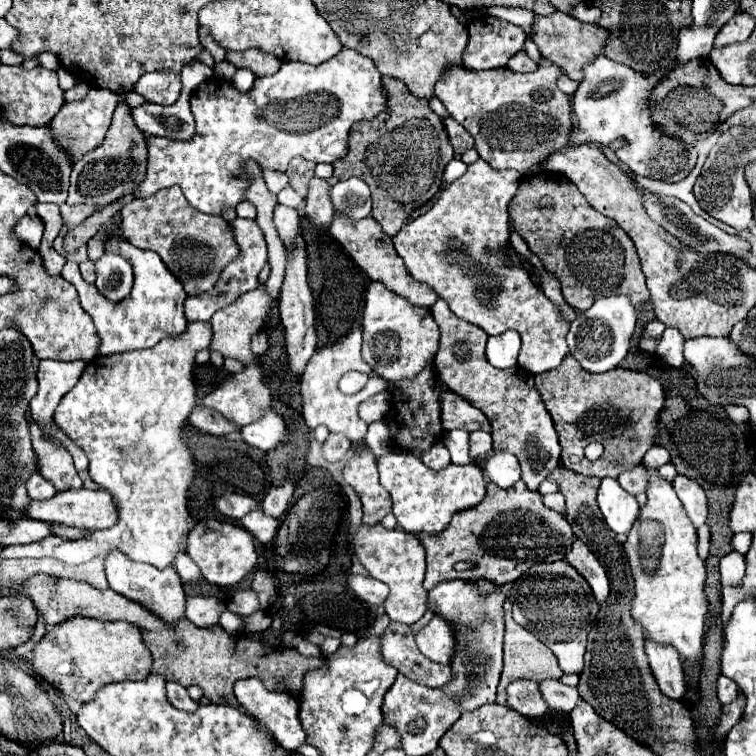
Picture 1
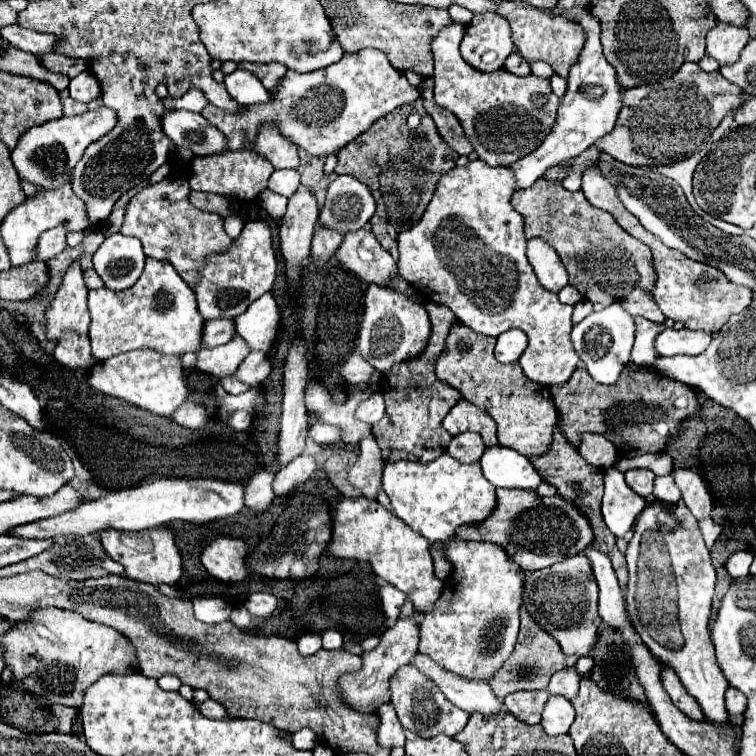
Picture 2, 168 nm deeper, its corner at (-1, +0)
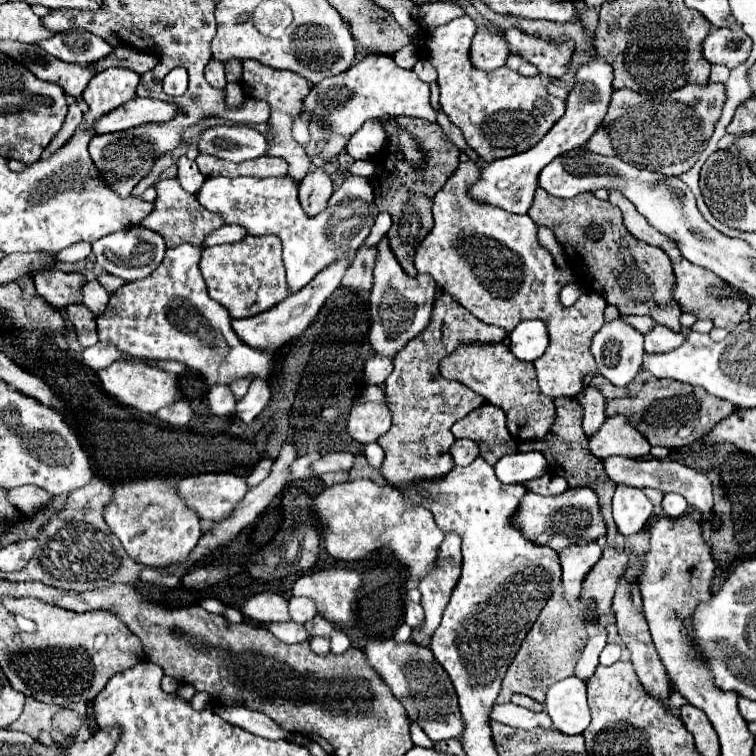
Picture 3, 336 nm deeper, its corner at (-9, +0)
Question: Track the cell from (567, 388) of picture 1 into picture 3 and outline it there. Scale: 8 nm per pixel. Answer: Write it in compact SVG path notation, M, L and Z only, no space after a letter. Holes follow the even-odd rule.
M644 368L624 388L616 388L600 374L592 378L590 386L600 390L602 396L606 398L606 418L620 416L620 414L626 416L628 422L636 430L640 430L642 436L652 446L666 446L666 448L688 446L700 440L704 434L708 434L716 422L730 416L732 410L736 408L728 400L706 394L706 390L700 390L700 388L694 388L694 386L688 386L670 378L656 378Z

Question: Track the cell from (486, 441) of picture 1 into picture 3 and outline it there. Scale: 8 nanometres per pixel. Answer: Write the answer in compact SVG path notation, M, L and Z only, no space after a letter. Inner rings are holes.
M456 440L450 448L450 454L458 466L468 466L478 458L480 446L478 442L472 442L472 440Z

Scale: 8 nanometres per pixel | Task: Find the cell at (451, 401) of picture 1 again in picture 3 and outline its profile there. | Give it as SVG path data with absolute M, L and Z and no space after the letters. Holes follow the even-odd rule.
M482 404L452 426L456 438L470 438L480 444L480 456L496 464L504 454L518 450L516 440L508 434L504 412L494 404Z

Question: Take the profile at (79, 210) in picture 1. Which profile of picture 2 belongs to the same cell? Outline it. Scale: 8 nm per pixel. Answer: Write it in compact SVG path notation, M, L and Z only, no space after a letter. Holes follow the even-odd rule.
M58 226L58 228L52 228L52 230L46 230L38 244L36 244L36 262L48 262L52 260L56 254L60 254L64 248L66 248L66 234L64 234L64 226Z

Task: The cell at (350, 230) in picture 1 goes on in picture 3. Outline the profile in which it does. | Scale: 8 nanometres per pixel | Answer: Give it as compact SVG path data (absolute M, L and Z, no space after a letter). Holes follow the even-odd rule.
M362 244L356 250L356 256L342 278L342 286L350 290L370 290L374 280L376 258L378 258L378 248Z

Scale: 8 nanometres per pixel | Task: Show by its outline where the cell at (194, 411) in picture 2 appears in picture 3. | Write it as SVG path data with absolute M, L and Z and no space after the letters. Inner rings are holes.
M178 400L178 402L172 404L172 406L160 408L160 410L156 412L156 416L162 418L164 422L172 424L172 426L186 426L186 424L192 420L194 412L192 412L192 408L190 408L190 404L188 404L186 400Z

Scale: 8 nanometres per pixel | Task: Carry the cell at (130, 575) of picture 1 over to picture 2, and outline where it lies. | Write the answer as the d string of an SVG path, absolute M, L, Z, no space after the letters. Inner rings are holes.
M156 526L152 530L142 530L142 532L102 530L100 540L102 540L106 554L126 568L126 576L130 580L148 582L152 586L158 586L158 584L174 586L182 576L182 556L176 546L176 534L168 526Z

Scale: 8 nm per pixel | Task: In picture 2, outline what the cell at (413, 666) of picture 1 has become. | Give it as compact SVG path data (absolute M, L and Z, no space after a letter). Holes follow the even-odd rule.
M416 654L414 666L424 676L428 676L432 682L436 682L436 686L440 690L444 690L444 694L448 696L448 700L452 704L456 704L458 708L462 708L468 714L480 712L484 716L498 716L498 714L508 712L506 706L494 696L488 682L460 678L460 676L444 670L442 666L438 666L436 662L428 660L424 654Z

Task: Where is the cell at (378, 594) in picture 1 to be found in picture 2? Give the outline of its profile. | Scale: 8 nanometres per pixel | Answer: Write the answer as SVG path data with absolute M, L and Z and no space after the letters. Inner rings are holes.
M382 586L378 592L380 592L380 600L382 600L382 610L384 610L384 614L396 620L396 618L400 616L402 606L404 606L406 594L400 592L400 590L394 588L394 586Z

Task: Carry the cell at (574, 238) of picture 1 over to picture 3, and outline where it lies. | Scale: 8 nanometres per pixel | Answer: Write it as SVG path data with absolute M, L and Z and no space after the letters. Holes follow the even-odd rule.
M538 188L528 214L536 222L536 226L550 228L556 240L564 246L578 284L590 286L586 290L604 296L604 300L608 304L614 304L624 316L652 316L658 324L668 326L670 330L682 330L678 322L682 312L680 306L676 306L676 302L672 300L674 272L670 258L660 248L634 238L624 228L622 214L616 206L606 200L598 200L590 192L566 200L548 194L544 188ZM590 226L602 228L600 240L590 240L586 236L586 230Z

